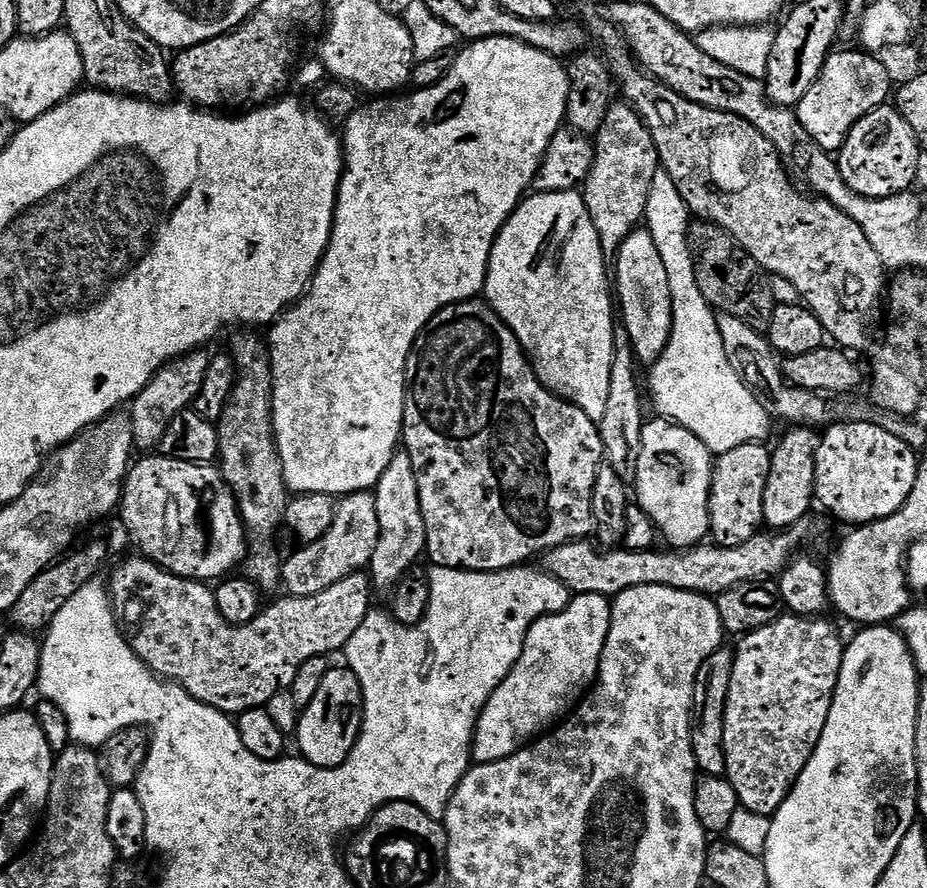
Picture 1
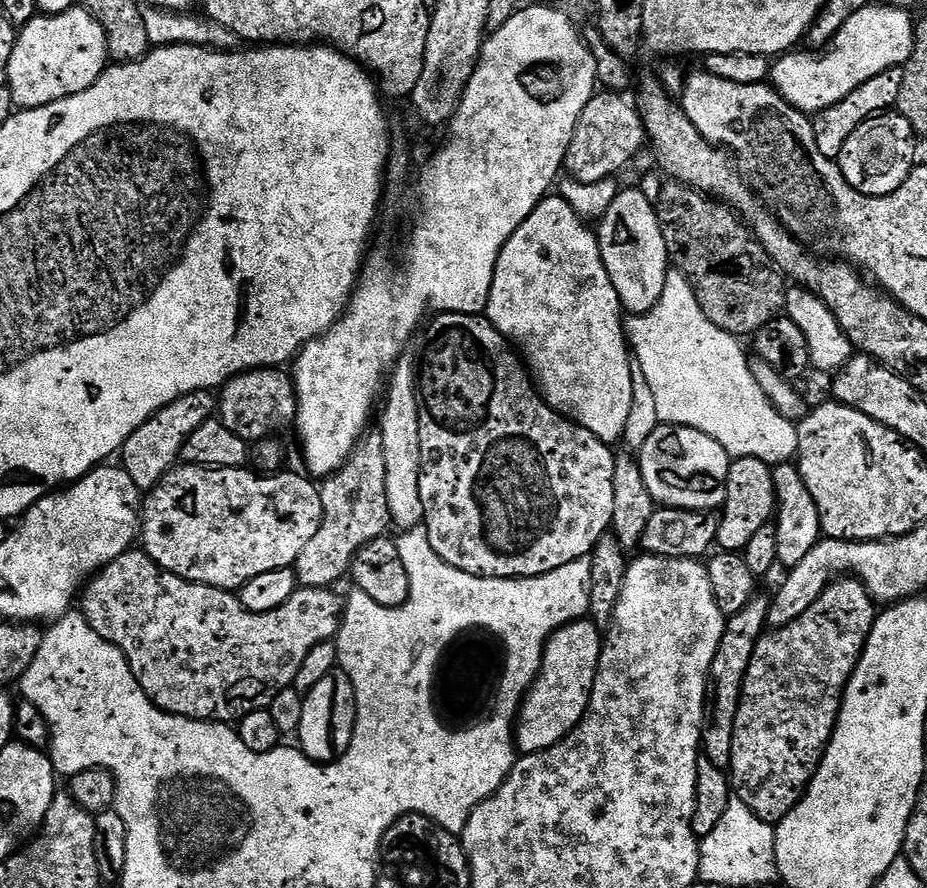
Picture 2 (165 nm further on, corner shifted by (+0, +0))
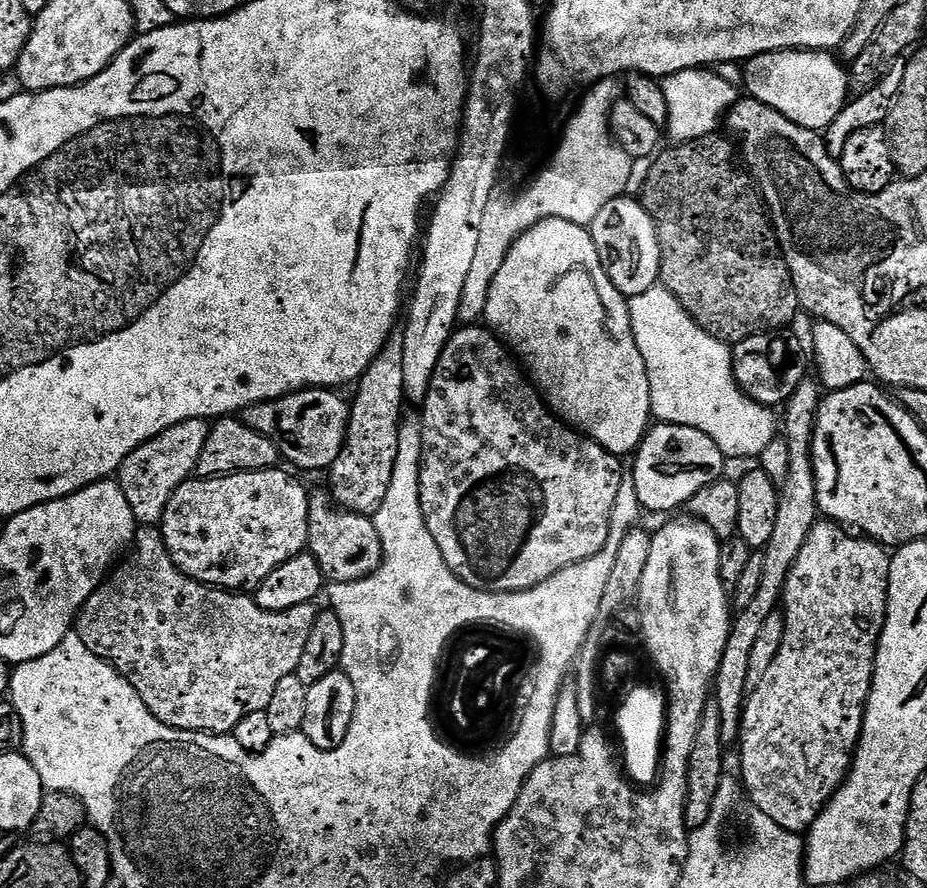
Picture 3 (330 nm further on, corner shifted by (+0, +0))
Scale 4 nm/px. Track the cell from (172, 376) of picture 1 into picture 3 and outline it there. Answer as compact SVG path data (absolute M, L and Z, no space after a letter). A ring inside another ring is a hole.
M206 420L178 422L178 426L170 426L170 430L147 440L124 459L118 473L118 483L130 502L130 508L134 510L137 525L156 526L163 521L174 490L193 479L198 458L202 458L202 446L206 446L211 429L212 424Z

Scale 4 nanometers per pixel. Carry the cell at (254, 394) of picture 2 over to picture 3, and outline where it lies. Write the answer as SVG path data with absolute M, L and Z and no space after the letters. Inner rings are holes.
M305 388L303 392L292 392L288 396L283 396L277 400L267 400L261 404L255 404L249 408L245 408L242 413L242 419L244 423L250 426L250 430L258 430L258 434L262 434L266 438L270 438L276 443L276 448L281 454L281 457L285 461L289 460L296 468L305 468L308 472L320 472L323 470L331 469L332 463L338 458L338 454L342 454L342 446L344 445L344 439L348 433L348 423L350 422L350 404L347 399L343 400L340 397L341 393L339 391L330 388Z

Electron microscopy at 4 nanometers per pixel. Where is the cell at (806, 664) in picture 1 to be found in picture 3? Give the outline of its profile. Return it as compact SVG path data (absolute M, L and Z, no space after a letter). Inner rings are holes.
M824 518L810 530L810 538L806 542L806 546L802 546L802 552L798 554L798 558L784 582L784 593L782 595L784 640L780 644L778 658L774 658L770 670L766 670L766 674L762 674L759 682L747 693L743 706L744 717L740 719L740 739L738 741L743 791L746 793L747 799L748 796L752 799L753 805L751 807L757 812L766 814L766 818L770 818L773 822L778 822L778 826L782 826L782 830L797 834L807 833L832 793L840 787L851 765L856 743L860 741L860 731L864 725L864 711L868 705L868 695L872 689L872 675L876 665L876 643L880 640L880 635L884 629L884 619L888 613L889 570L889 553L875 540L861 538L849 531L847 527Z

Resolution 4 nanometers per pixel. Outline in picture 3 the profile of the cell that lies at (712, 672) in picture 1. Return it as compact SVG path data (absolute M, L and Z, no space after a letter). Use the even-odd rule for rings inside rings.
M811 379L801 380L792 397L782 408L782 439L790 452L790 470L778 488L780 501L778 514L774 517L774 530L770 533L770 542L766 542L766 546L759 553L762 558L762 582L759 583L750 606L735 613L726 638L726 650L722 650L722 662L716 671L714 702L720 711L722 742L726 746L735 745L740 739L740 719L744 717L743 706L746 691L750 686L748 674L754 641L758 639L766 618L770 618L770 614L777 611L784 593L784 582L798 554L802 552L802 546L806 546L810 530L818 523L818 517L821 515L812 469L812 431L816 425L816 412L820 408L822 388L815 379Z

